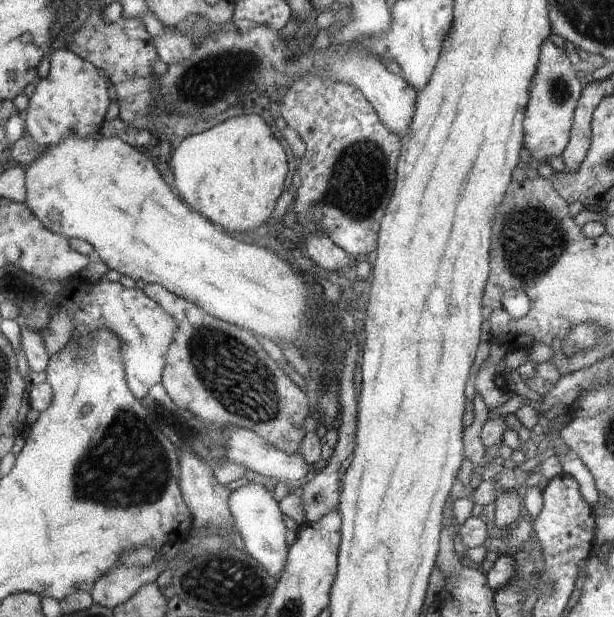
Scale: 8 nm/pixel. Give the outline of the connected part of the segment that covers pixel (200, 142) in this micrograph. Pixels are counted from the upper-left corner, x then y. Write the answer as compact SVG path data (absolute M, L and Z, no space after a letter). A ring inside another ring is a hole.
M240 114L227 116L227 121L198 134L187 136L181 145L175 148L173 159L173 177L177 191L185 203L197 209L203 217L211 219L225 233L243 231L253 233L273 217L277 200L284 192L284 182L287 173L286 155L281 143L267 126L267 123L257 114Z

